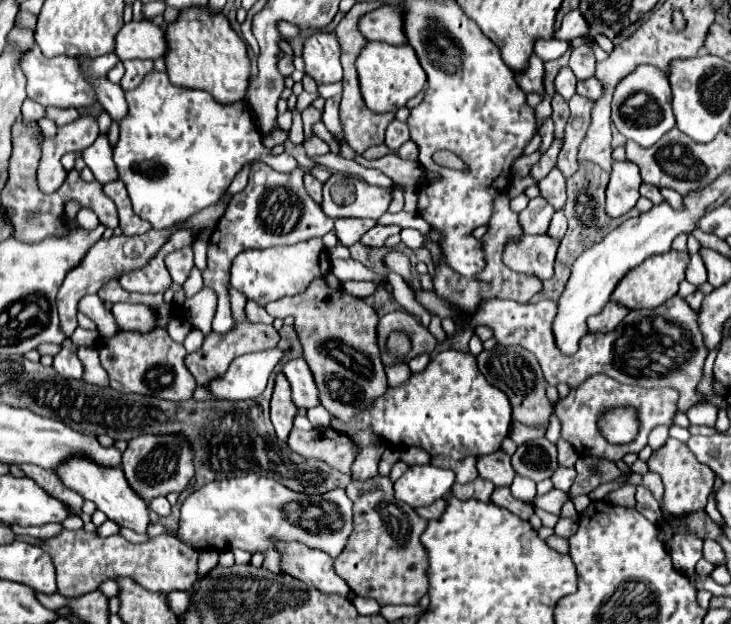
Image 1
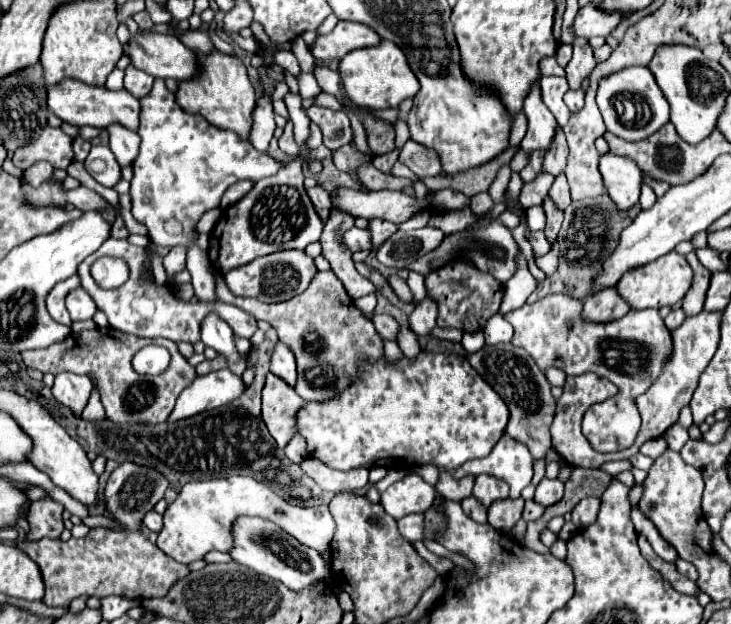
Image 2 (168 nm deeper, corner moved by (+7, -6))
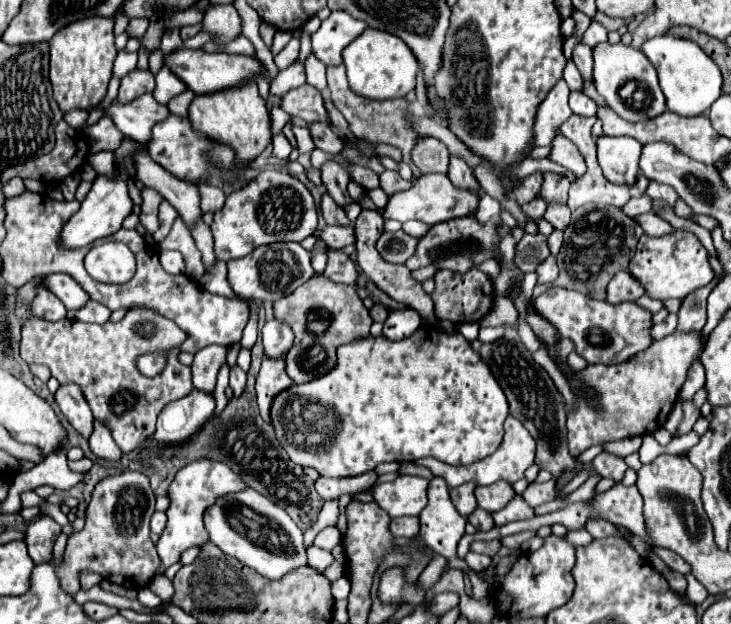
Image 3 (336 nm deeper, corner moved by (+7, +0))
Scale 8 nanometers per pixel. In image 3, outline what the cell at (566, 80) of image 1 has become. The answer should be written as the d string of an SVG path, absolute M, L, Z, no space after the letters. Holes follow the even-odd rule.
M564 80L556 84L552 92L548 92L536 114L536 124L532 128L536 132L536 140L532 140L532 144L548 146L556 134L556 128L560 128L564 120L568 120L568 116L572 114L568 106L568 92L570 90L564 84Z

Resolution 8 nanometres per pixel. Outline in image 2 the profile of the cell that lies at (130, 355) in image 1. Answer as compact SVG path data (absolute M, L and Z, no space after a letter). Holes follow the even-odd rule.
M92 328L82 332L72 332L62 342L56 342L42 350L26 350L22 352L22 362L28 368L36 368L44 374L60 374L60 372L72 372L72 374L84 374L96 382L102 406L106 410L106 418L114 424L158 424L166 422L168 414L172 412L172 406L176 404L176 398L184 388L188 388L194 378L196 370L182 358L178 352L178 346L168 338L138 338L134 334L124 334L114 328ZM158 344L168 348L172 360L164 374L160 376L138 376L130 364L132 356L148 346Z

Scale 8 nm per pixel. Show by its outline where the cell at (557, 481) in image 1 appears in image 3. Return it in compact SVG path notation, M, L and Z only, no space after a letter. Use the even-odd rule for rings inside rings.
M548 480L548 482L532 482L528 484L528 488L524 490L524 500L536 508L540 504L546 504L546 502L552 502L556 498L556 482L554 480Z

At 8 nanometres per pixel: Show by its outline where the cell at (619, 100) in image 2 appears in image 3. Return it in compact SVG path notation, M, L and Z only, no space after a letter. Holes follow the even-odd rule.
M598 44L594 48L594 86L598 94L606 100L608 108L612 108L622 120L640 122L660 116L666 110L664 94L660 92L656 70L650 60L640 52L624 44Z

